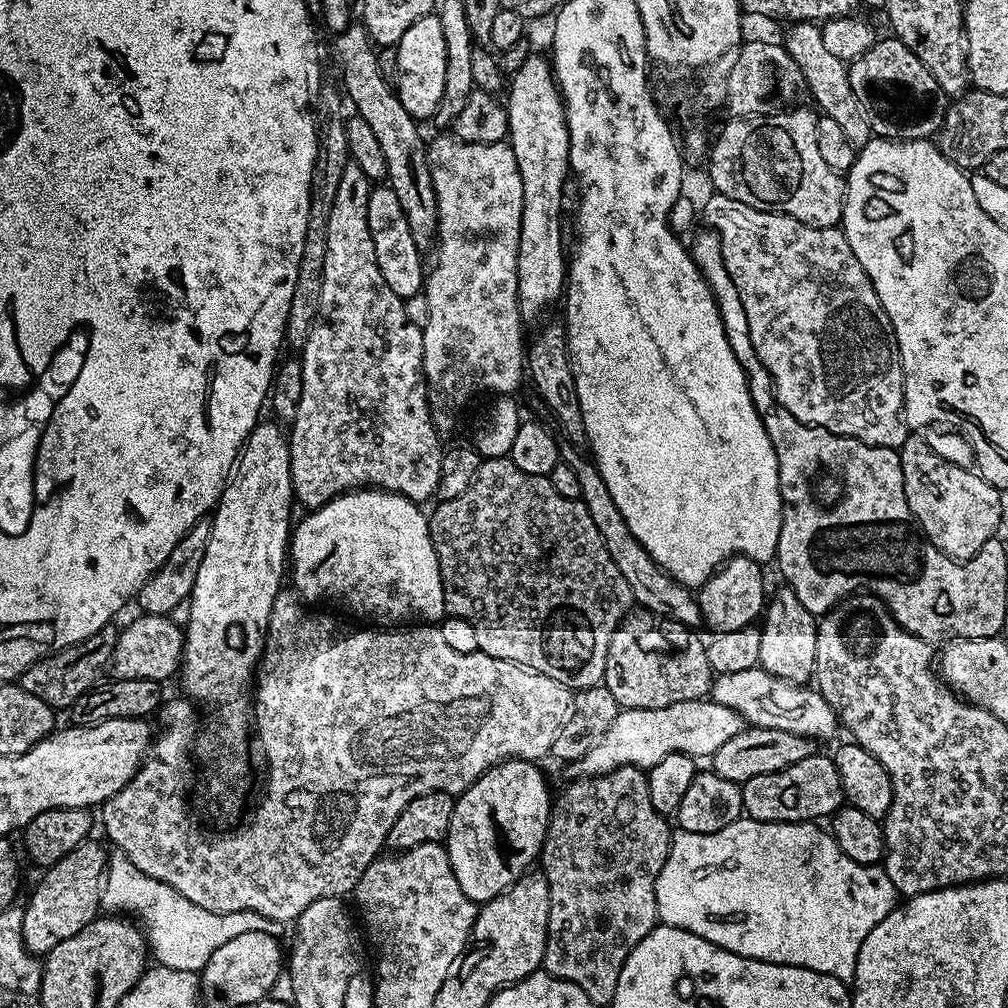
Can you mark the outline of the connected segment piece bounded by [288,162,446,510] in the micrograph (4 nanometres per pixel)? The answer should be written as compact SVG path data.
M349 162L346 170L342 170L341 180L338 181L338 194L334 194L334 206L330 210L330 222L326 226L326 266L322 274L322 302L318 306L310 338L302 349L302 402L298 402L298 414L292 419L288 442L292 495L299 503L301 500L308 510L320 508L344 492L369 486L382 488L385 492L397 492L407 500L431 501L436 495L438 478L442 472L442 458L446 448L445 445L440 445L442 436L432 424L432 411L428 405L428 387L424 381L424 334L421 325L417 321L415 324L408 317L402 297L394 294L390 286L386 286L386 278L382 278L382 270L378 270L378 258L374 258L374 238L370 222L366 220L366 206L370 202L373 187L373 181L368 180L356 164Z

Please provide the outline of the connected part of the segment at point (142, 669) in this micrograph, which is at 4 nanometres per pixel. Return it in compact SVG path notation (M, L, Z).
M147 614L137 615L137 620L129 622L125 628L119 629L120 637L114 646L114 654L110 665L111 675L118 680L129 680L130 678L150 678L167 682L175 677L180 671L180 662L184 659L184 628L175 624L172 616L150 616Z

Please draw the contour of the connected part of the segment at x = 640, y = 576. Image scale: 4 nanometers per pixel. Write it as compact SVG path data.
M564 446L560 450L560 459L570 470L574 470L580 486L580 501L590 510L590 518L594 518L594 526L598 526L598 534L602 534L602 542L606 542L606 550L610 550L610 558L614 558L614 566L626 578L626 586L630 586L632 599L645 612L652 612L661 620L673 620L679 624L696 626L701 623L700 601L693 589L679 584L672 576L667 576L662 569L646 554L642 542L630 534L630 526L626 526L626 518L622 518L622 510L614 506L614 497L606 490L606 482L602 482L602 474L595 463L587 455L583 456L576 446Z

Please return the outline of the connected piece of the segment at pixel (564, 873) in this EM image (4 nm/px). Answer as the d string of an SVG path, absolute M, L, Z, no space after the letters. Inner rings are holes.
M622 766L612 772L601 776L586 776L571 781L572 785L561 796L555 797L552 805L552 815L548 817L548 829L544 839L544 849L540 852L538 861L546 882L550 886L550 918L548 919L548 937L546 938L546 950L544 951L543 971L556 976L559 980L570 982L578 986L594 1002L602 1006L611 1005L614 994L618 990L618 974L622 974L622 966L628 955L657 927L656 915L656 879L662 870L662 866L668 857L668 849L672 847L673 829L668 828L669 821L658 810L654 810L654 802L650 802L650 786L648 774L643 768L634 766Z

